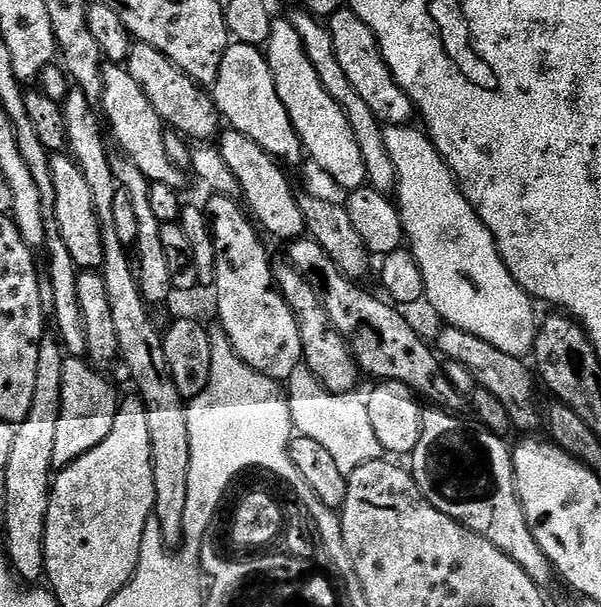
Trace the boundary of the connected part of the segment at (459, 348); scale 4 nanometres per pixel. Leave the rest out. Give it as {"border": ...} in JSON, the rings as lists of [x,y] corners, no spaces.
{"border":[[[444,325],[442,329],[439,334],[439,346],[437,345],[438,353],[444,359],[465,364],[465,368],[473,372],[476,383],[482,389],[493,392],[493,396],[497,396],[497,400],[505,404],[505,412],[509,412],[509,420],[516,431],[535,432],[535,429],[541,426],[541,406],[539,410],[532,367],[524,359],[509,356],[509,352],[501,352],[501,348],[455,326]]]}

